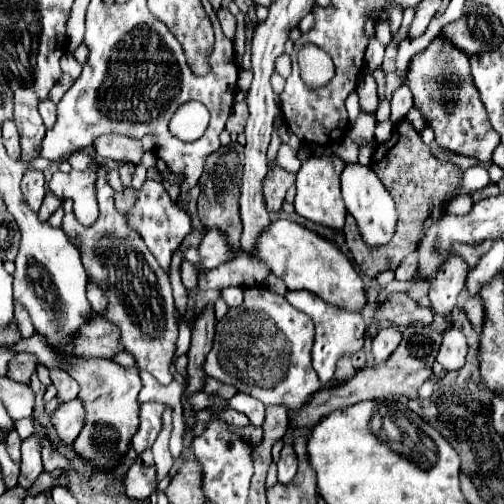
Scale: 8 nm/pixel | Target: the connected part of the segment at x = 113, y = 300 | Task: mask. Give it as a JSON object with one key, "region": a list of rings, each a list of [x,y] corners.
{"region":[[[101,169],[97,177],[97,201],[99,217],[91,227],[83,227],[75,219],[71,199],[63,201],[63,229],[73,243],[81,243],[81,259],[87,275],[103,291],[107,291],[107,315],[93,313],[93,319],[105,317],[107,321],[117,323],[117,327],[121,329],[123,347],[137,359],[139,369],[149,371],[161,385],[169,385],[173,381],[169,369],[177,349],[177,321],[173,317],[175,303],[171,295],[169,275],[161,271],[143,239],[139,239],[139,235],[135,235],[131,227],[127,227],[123,213],[115,209],[113,189],[105,181],[105,169]]]}

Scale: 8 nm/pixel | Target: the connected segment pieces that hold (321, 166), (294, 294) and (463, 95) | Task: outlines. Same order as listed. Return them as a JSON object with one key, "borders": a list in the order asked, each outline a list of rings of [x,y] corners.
{"borders":[[[[311,155],[307,161],[303,161],[301,169],[297,171],[297,195],[295,195],[295,211],[303,215],[305,219],[311,219],[319,225],[331,227],[331,229],[343,229],[345,225],[345,203],[341,199],[341,187],[339,187],[339,177],[345,169],[345,163],[337,155],[321,155],[315,157]]],[[[287,291],[285,299],[299,311],[307,313],[313,323],[315,323],[315,343],[313,343],[313,369],[319,375],[321,385],[329,383],[337,361],[345,355],[355,355],[361,347],[363,347],[363,333],[365,333],[365,323],[361,315],[347,315],[347,311],[335,311],[335,307],[327,307],[327,303],[323,303],[323,299],[319,299],[317,295],[311,295],[307,291]]],[[[435,37],[425,51],[411,59],[407,75],[413,103],[425,117],[425,123],[433,129],[437,145],[457,155],[475,157],[481,163],[489,163],[493,149],[499,145],[499,135],[489,125],[487,111],[481,103],[479,91],[475,89],[469,69],[469,55],[459,47],[453,47],[449,39]]]]}

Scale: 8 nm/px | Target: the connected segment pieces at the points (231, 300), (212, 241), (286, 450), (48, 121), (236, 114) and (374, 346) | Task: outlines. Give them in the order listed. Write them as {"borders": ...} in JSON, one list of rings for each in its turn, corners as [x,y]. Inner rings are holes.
{"borders":[[[[227,287],[221,291],[221,297],[227,303],[227,307],[237,307],[243,303],[243,289],[241,287]]],[[[211,229],[211,231],[207,231],[203,243],[199,245],[199,255],[201,255],[201,261],[203,261],[205,269],[215,269],[221,263],[231,261],[237,253],[227,243],[227,237],[221,231]]],[[[287,443],[281,449],[281,459],[277,461],[279,467],[279,483],[289,483],[297,473],[297,455],[293,447]]],[[[45,99],[39,103],[39,113],[43,117],[45,127],[51,127],[55,123],[55,103],[51,99]]],[[[243,101],[243,103],[235,103],[235,105],[233,105],[233,113],[229,115],[225,129],[227,129],[231,135],[243,133],[243,127],[245,127],[247,117],[249,117],[249,111],[247,111],[245,101]]],[[[387,327],[387,329],[379,329],[377,337],[371,341],[371,351],[377,363],[383,363],[401,343],[401,333],[395,327]]]]}

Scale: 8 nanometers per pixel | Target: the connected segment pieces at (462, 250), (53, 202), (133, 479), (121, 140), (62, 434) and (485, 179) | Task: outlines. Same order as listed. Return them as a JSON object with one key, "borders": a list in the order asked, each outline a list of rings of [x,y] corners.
{"borders":[[[[485,241],[485,243],[481,243],[481,245],[461,245],[461,243],[453,243],[451,249],[449,249],[449,253],[451,253],[451,255],[457,253],[459,257],[463,255],[463,259],[465,259],[465,261],[469,263],[469,267],[473,269],[473,267],[477,265],[479,257],[481,257],[485,251],[489,251],[491,245],[493,245],[493,241]]],[[[49,191],[49,193],[45,195],[45,199],[43,199],[43,205],[41,205],[37,217],[39,217],[43,223],[47,223],[49,217],[51,217],[59,207],[61,207],[61,201],[59,201],[59,199]]],[[[135,463],[125,477],[125,489],[131,499],[149,499],[151,493],[155,491],[155,485],[157,485],[155,467],[143,469],[139,463]]],[[[101,135],[93,141],[93,147],[99,157],[117,163],[139,163],[143,157],[141,141],[127,135]]],[[[73,399],[59,405],[51,417],[51,423],[59,435],[59,441],[71,445],[83,429],[83,403],[79,403],[79,399]]],[[[483,165],[469,167],[469,169],[463,173],[461,189],[457,189],[457,193],[453,193],[453,197],[471,195],[471,193],[475,193],[477,189],[483,189],[487,183],[489,183],[489,175],[487,175],[487,169],[485,169]]]]}

